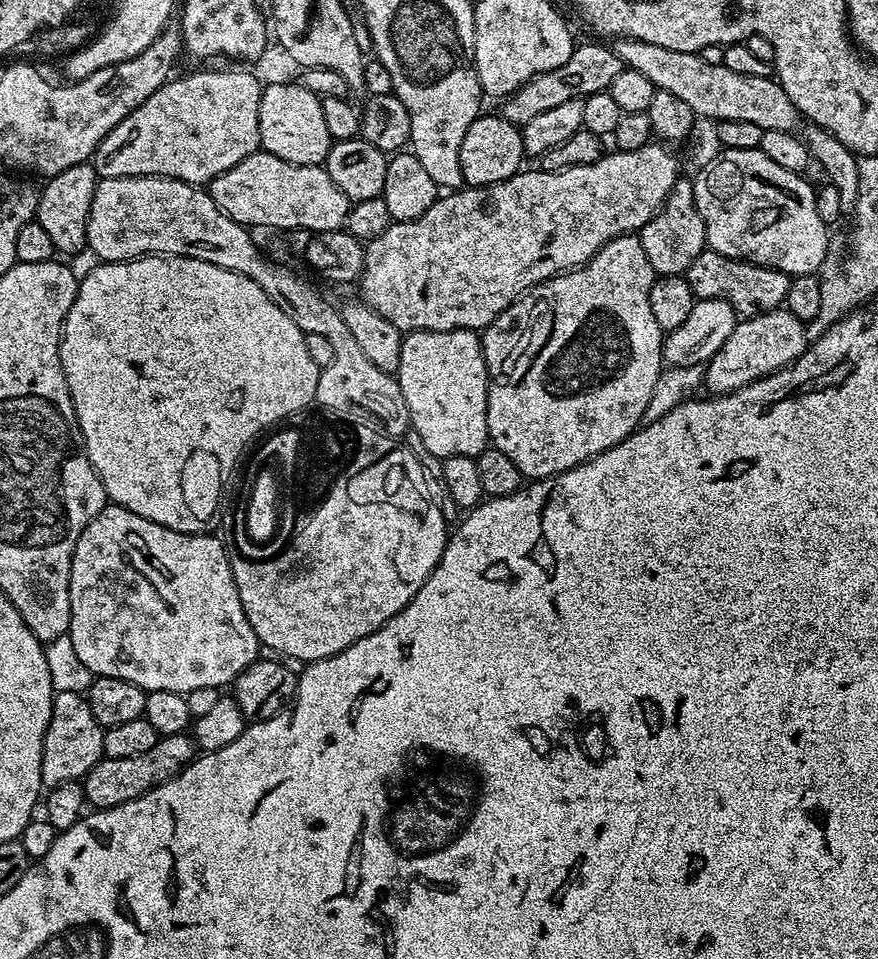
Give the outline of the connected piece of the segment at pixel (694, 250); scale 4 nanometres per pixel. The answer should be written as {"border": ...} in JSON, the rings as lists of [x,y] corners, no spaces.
{"border":[[[681,178],[676,181],[676,185],[664,200],[664,205],[652,215],[646,226],[640,228],[638,235],[642,250],[646,250],[646,262],[650,262],[657,277],[684,276],[687,273],[690,262],[694,262],[698,254],[706,251],[708,243],[702,214],[698,214],[698,202],[694,202],[694,186],[691,179]]]}

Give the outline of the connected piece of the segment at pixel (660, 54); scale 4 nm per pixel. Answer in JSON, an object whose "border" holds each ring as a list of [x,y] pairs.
{"border":[[[617,37],[612,44],[625,67],[636,69],[640,74],[654,82],[657,90],[666,94],[674,94],[682,98],[686,106],[698,118],[704,116],[711,122],[733,120],[734,122],[754,122],[754,126],[762,126],[764,130],[786,130],[796,132],[802,124],[800,111],[790,102],[790,94],[782,90],[779,79],[767,76],[754,78],[746,74],[738,74],[734,70],[726,70],[726,66],[710,66],[710,62],[702,62],[695,52],[682,50],[666,50],[666,46],[654,46],[650,42],[638,39]]]}

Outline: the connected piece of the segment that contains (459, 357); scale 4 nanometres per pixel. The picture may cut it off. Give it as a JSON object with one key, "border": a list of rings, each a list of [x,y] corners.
{"border":[[[463,328],[453,332],[409,332],[402,342],[402,358],[394,373],[400,384],[402,398],[406,398],[406,410],[411,431],[422,438],[430,454],[439,456],[477,457],[489,447],[486,426],[486,402],[488,401],[488,371],[484,361],[481,337],[475,331]]]}

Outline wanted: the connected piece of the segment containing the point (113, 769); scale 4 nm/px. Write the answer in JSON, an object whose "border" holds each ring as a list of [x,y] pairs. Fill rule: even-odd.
{"border":[[[179,732],[161,736],[151,750],[146,750],[146,754],[137,754],[135,758],[105,758],[96,763],[84,775],[84,799],[96,810],[122,806],[183,772],[184,767],[196,759],[197,755],[196,742],[191,735]]]}

